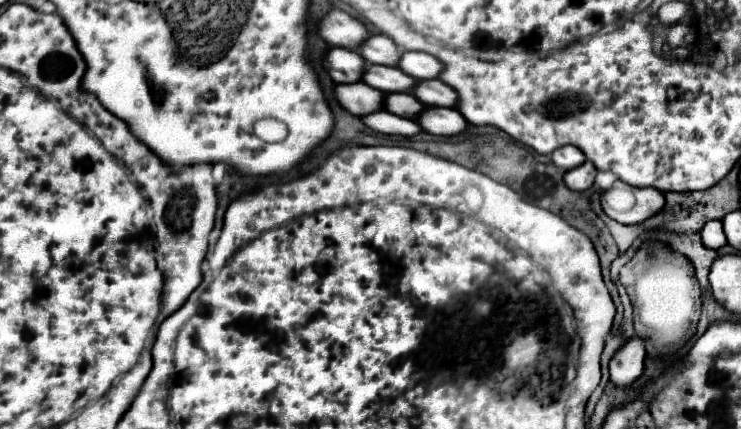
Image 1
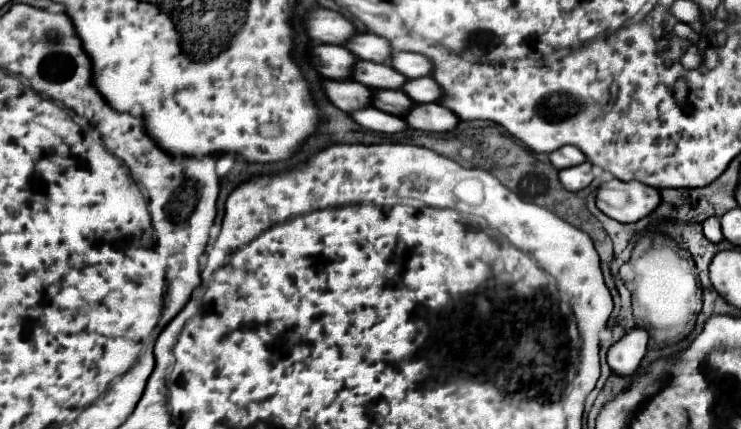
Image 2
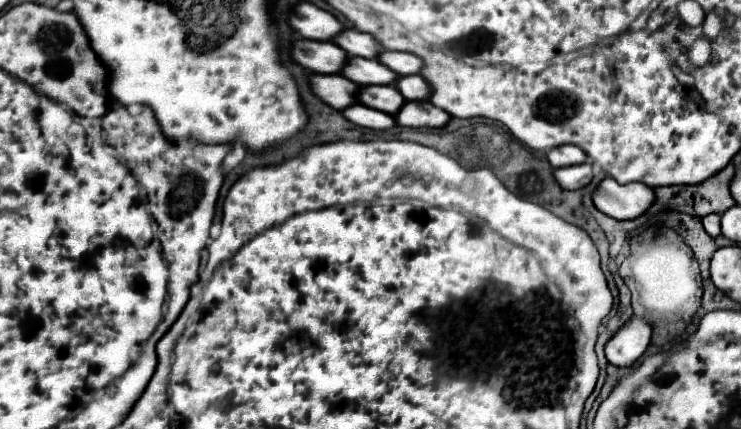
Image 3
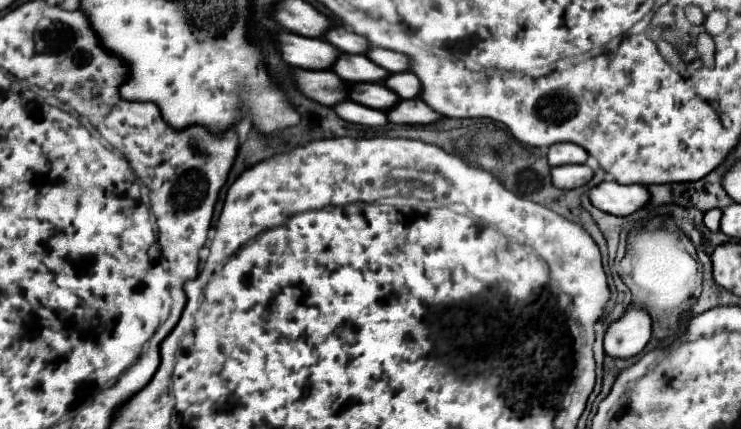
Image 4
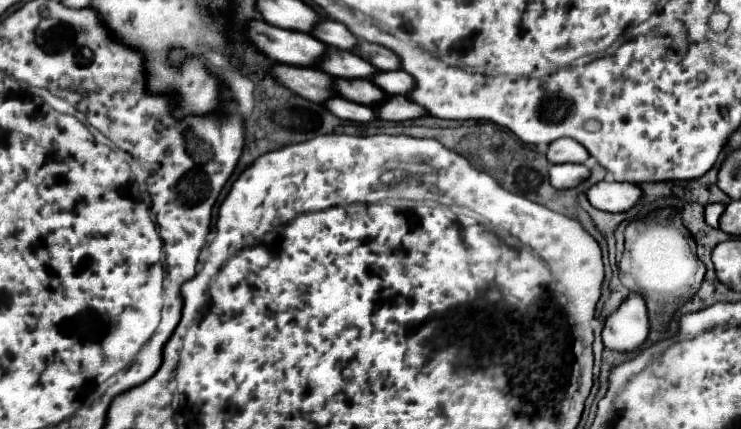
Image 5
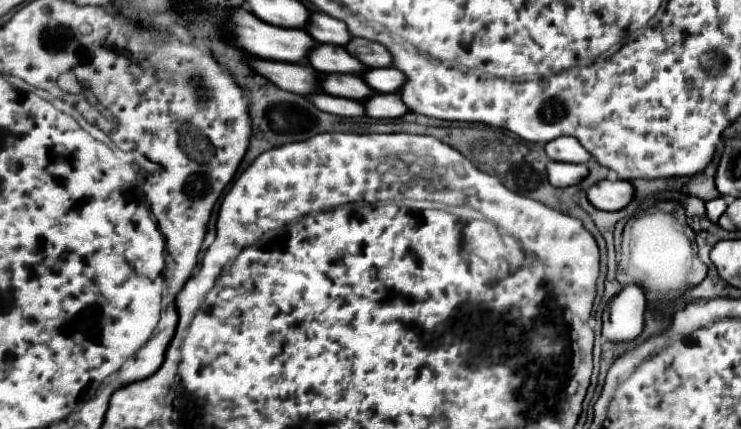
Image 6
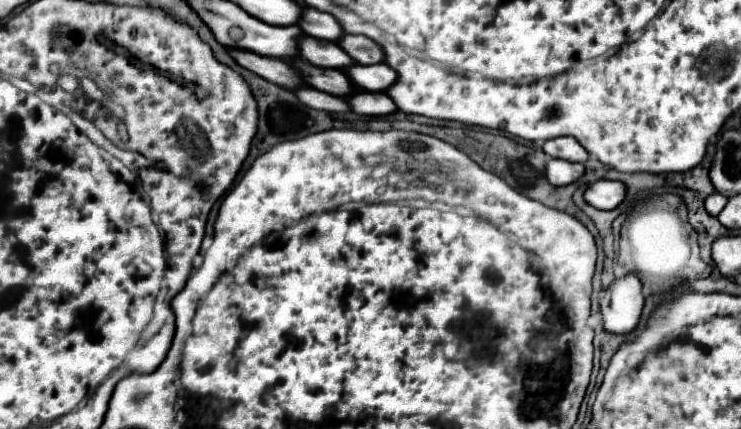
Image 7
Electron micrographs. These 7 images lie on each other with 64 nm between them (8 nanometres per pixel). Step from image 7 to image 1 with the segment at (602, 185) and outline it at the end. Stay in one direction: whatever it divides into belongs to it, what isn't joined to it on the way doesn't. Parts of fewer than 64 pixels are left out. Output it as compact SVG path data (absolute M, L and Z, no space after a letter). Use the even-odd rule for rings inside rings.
M616 180L612 184L610 190L604 190L602 196L600 196L600 204L602 204L602 210L616 222L620 224L640 224L644 222L646 218L654 216L660 212L660 208L664 208L664 194L656 188L636 188L636 186L630 186L622 180Z

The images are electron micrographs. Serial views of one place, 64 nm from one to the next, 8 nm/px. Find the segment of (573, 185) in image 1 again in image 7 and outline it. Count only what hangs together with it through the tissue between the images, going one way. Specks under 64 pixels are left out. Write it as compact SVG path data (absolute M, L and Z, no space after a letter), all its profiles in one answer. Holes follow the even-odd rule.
M552 158L546 164L546 178L552 186L566 186L576 182L584 174L584 164L574 164L568 160Z

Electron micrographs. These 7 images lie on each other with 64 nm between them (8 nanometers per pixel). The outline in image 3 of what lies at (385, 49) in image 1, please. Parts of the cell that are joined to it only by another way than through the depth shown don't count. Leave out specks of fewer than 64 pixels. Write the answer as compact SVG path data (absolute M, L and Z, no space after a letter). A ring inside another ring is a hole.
M342 30L334 38L334 44L338 44L348 56L376 58L380 52L380 46L372 36L368 36L364 32L356 32L356 30Z

